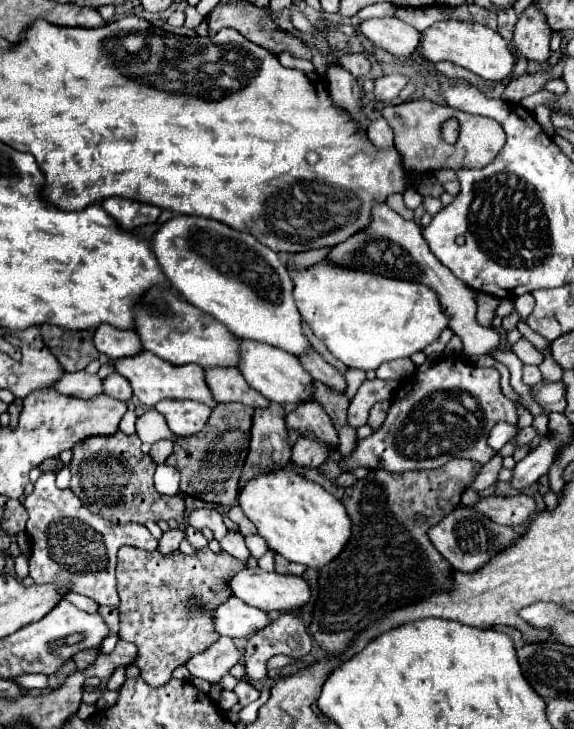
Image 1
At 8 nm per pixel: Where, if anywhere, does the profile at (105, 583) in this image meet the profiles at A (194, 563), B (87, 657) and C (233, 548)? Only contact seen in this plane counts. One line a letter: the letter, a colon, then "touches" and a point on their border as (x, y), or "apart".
A: touches (116, 565)
B: apart
C: apart

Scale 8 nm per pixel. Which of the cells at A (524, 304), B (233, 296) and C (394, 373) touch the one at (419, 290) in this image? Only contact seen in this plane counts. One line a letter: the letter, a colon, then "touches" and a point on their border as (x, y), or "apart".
A: apart
B: touches (292, 293)
C: touches (389, 360)

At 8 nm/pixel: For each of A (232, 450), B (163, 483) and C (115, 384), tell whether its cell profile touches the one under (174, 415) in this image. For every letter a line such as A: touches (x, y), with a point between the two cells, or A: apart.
A: touches (200, 429)
B: apart
C: apart

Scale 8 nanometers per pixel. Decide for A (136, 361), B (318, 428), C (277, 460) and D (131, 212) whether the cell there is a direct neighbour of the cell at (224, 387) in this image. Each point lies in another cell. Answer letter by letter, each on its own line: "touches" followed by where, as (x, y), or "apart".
A: touches (208, 387)
B: apart
C: touches (262, 407)
D: apart

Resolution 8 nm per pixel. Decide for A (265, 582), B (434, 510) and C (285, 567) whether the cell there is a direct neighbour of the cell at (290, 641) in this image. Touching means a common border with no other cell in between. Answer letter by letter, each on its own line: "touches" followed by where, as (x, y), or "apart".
A: touches (288, 610)
B: touches (311, 635)
C: apart

